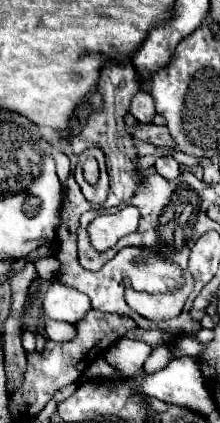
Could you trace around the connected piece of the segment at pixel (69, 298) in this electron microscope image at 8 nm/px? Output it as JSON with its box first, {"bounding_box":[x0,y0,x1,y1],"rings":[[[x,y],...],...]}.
{"bounding_box":[44,281,92,325],"rings":[[[52,281],[44,295],[44,313],[54,321],[66,321],[76,325],[86,313],[92,309],[88,297],[72,287],[60,285],[58,281]]]}

